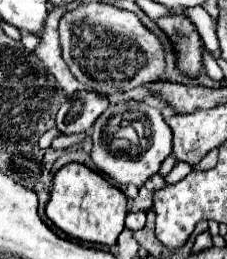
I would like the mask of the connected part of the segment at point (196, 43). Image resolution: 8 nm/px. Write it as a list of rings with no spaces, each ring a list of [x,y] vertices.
[[[166,16],[158,20],[158,26],[170,36],[174,48],[178,50],[178,66],[190,76],[198,76],[204,68],[200,62],[202,40],[194,24],[186,16]]]

